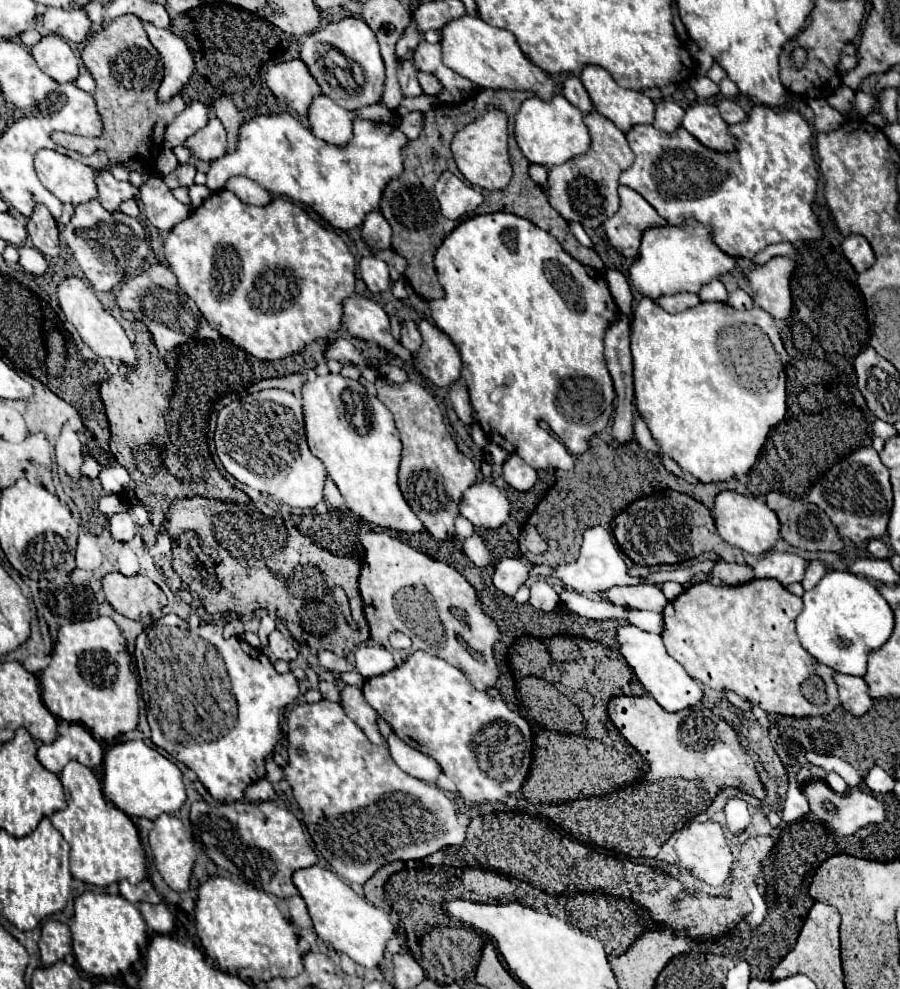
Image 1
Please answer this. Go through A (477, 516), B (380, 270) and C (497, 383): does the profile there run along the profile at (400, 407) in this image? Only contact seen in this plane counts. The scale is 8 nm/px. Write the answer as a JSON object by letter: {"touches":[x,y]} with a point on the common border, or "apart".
{"A":{"touches":[468,488]},"B":"apart","C":"apart"}

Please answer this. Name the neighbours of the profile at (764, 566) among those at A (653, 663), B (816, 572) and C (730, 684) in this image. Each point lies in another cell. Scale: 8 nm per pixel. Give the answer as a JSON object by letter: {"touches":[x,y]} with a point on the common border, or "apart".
{"A":"apart","B":{"touches":[804,571]},"C":{"touches":[771,578]}}

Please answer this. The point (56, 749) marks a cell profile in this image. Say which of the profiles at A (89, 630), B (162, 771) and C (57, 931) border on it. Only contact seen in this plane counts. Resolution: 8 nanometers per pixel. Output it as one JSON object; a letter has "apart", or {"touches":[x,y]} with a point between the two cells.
{"A":{"touches":[87,729]},"B":{"touches":[103,759]},"C":"apart"}

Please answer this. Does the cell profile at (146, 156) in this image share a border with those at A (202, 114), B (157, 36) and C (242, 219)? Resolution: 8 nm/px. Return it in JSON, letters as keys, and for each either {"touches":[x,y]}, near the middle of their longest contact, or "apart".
{"A":{"touches":[168,124]},"B":{"touches":[162,66]},"C":"apart"}

